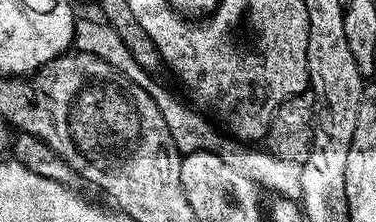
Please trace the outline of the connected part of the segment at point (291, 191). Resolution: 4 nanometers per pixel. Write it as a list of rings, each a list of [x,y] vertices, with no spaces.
[[[81,17],[74,23],[73,27],[73,46],[78,52],[95,54],[96,57],[103,58],[112,68],[119,70],[133,84],[137,84],[143,89],[147,89],[151,94],[156,105],[163,114],[168,130],[171,132],[172,140],[181,155],[189,155],[199,152],[215,152],[216,156],[221,158],[224,163],[238,175],[246,176],[258,184],[258,187],[271,190],[282,199],[296,200],[300,199],[302,194],[302,165],[297,162],[284,161],[281,158],[275,158],[266,149],[250,146],[242,141],[236,140],[230,135],[218,134],[214,126],[209,124],[201,115],[193,114],[192,110],[185,106],[176,96],[165,86],[153,81],[154,77],[148,73],[145,68],[139,66],[131,50],[127,49],[126,44],[120,38],[113,26],[106,21],[89,20]]]

